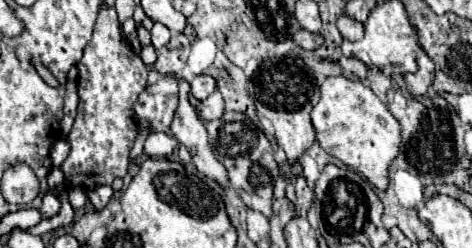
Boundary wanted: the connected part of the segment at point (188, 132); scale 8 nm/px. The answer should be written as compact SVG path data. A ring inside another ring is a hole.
M182 80L180 82L180 104L178 104L178 112L172 122L172 132L174 132L176 140L188 148L188 152L192 156L192 164L198 168L198 172L202 172L206 178L218 182L220 186L226 186L228 184L226 168L212 154L208 136L206 136L206 128L194 114L192 106L188 102L188 92L190 92L190 84L186 80Z

